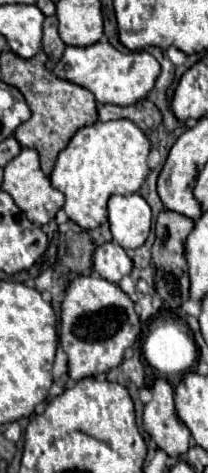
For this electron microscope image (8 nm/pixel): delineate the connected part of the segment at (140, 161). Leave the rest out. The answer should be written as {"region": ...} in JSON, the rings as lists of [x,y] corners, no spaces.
{"region":[[[130,120],[96,122],[80,128],[70,144],[58,154],[50,182],[66,198],[64,212],[84,230],[98,228],[108,220],[106,202],[112,194],[134,194],[144,184],[148,168],[150,142],[146,134]]]}

